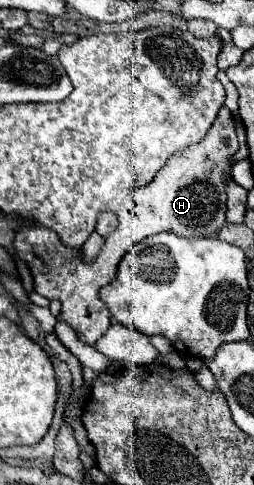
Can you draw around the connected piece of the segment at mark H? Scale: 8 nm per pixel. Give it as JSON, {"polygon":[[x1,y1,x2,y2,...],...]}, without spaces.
{"polygon":[[224,106,218,112,208,136,200,144,178,152,146,188,138,190,138,212,120,214,118,228,106,238,98,258,92,264,82,262,80,250,64,248,52,230,32,226,30,230,20,230,16,234,16,254,28,266,34,280,34,290,44,298,58,300,62,304,62,320,76,330,84,344,94,346,94,342,110,328,108,306,100,300,98,292,104,284,110,284,116,278,118,266,132,244,160,232,172,232,182,238,218,236,218,230,226,224,226,184,230,182,230,172,234,166,230,156,236,152,238,142,234,132,234,116]]}

